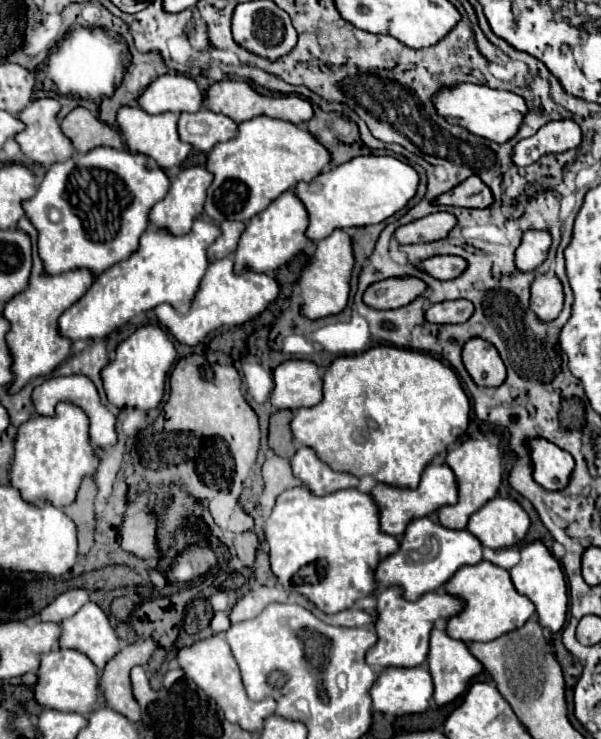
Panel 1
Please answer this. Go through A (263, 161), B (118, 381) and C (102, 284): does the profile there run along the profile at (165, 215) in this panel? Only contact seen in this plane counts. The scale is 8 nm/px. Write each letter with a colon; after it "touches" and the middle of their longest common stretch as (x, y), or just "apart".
A: touches (207, 188)
B: apart
C: touches (176, 234)

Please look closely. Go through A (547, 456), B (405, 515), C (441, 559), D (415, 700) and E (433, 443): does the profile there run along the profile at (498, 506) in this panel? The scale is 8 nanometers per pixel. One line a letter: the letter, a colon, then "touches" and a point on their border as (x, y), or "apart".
A: apart
B: apart
C: touches (474, 536)
D: apart
E: apart

